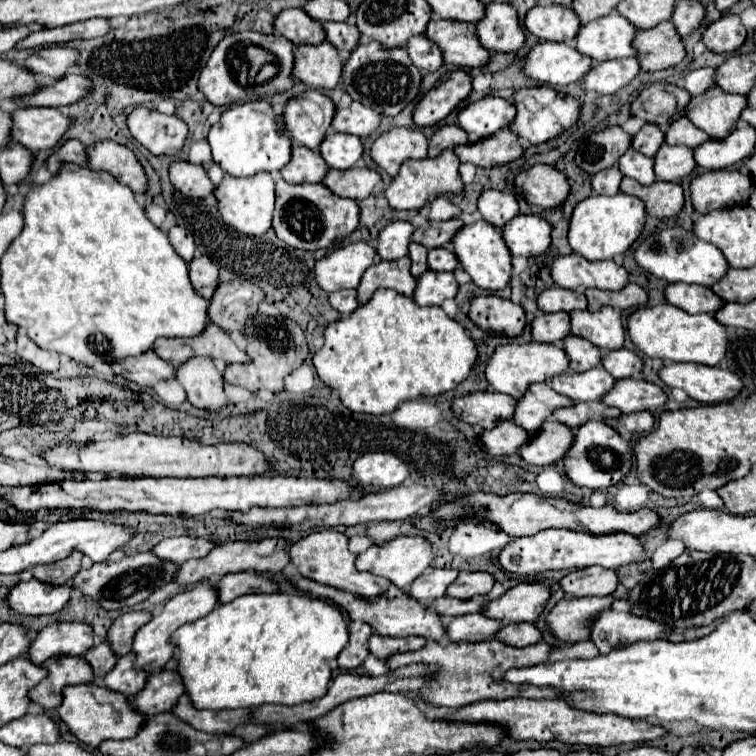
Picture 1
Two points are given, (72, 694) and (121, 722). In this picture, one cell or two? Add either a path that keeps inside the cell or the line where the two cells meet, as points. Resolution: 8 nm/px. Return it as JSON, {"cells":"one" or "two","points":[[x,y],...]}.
{"cells":"one","points":[[118,729]]}

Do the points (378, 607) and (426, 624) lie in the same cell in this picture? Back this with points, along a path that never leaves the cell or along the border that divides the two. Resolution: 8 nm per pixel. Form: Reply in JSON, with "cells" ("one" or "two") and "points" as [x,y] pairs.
{"cells":"one","points":[[402,614]]}

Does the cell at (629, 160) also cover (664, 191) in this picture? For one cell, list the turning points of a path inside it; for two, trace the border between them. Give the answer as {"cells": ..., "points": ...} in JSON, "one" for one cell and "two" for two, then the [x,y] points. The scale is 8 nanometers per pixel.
{"cells":"two","points":[[623,176],[633,178],[634,180],[637,180],[640,184],[643,184],[644,186],[649,186],[650,184],[653,184],[657,179]]}

